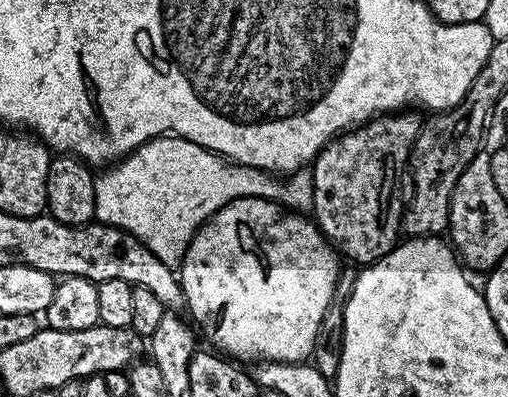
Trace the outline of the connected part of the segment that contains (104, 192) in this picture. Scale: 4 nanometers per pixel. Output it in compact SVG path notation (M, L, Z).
M159 137L141 143L125 159L117 160L113 166L103 171L106 172L94 180L95 220L136 236L149 251L160 257L160 261L164 261L164 265L173 268L177 268L186 256L194 234L233 199L270 199L294 213L310 213L314 210L314 176L309 170L291 171L282 178L269 171L246 167L242 163L231 163L207 147L177 137Z

